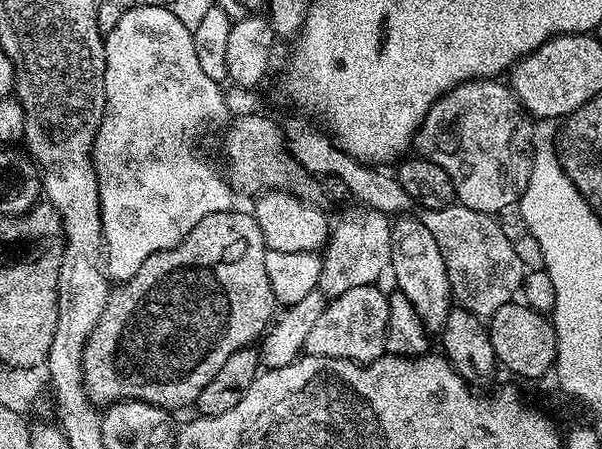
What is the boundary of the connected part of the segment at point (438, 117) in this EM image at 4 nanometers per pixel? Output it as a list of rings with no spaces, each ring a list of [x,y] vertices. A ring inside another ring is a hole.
[[[473,78],[435,100],[413,145],[416,150],[418,146],[421,157],[448,172],[455,199],[461,205],[498,216],[513,202],[515,205],[528,188],[534,128],[535,123],[505,81]]]

